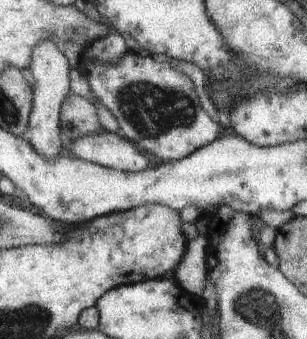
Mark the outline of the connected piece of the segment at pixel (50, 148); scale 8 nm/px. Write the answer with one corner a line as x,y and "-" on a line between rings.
42,40
32,48
30,54
30,72
35,80
32,98
32,111
28,122
25,138
36,148
36,152
46,158
54,160
62,150
60,142
60,114
62,102
71,93
69,78
69,63
66,56
60,52
56,42

